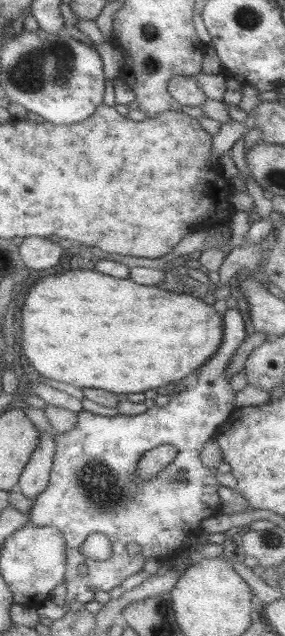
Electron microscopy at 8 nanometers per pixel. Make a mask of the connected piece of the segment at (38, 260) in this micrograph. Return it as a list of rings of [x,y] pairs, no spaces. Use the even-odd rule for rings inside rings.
[[[40,237],[24,238],[19,252],[23,263],[30,271],[54,267],[62,257],[62,247],[59,243],[52,243],[49,239]]]

